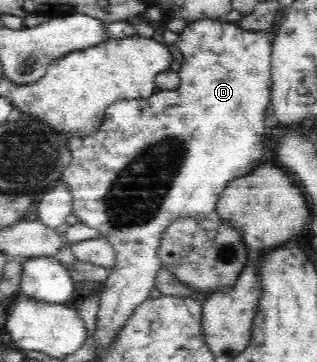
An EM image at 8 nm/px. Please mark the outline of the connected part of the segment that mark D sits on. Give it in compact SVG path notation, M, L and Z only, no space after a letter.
M203 18L196 22L190 22L178 34L175 43L182 56L182 62L179 71L181 83L174 90L161 90L160 92L151 94L149 97L142 97L137 100L119 100L113 102L105 113L104 119L100 122L98 129L89 135L83 137L83 147L75 149L71 153L71 163L63 170L60 175L60 181L66 185L68 191L72 195L72 214L77 215L78 221L96 229L101 236L107 238L107 241L114 247L116 251L116 262L111 268L111 273L102 285L100 293L101 303L99 305L98 331L93 335L95 341L102 345L109 345L111 339L119 337L120 329L127 323L128 317L131 317L136 306L141 305L143 301L147 301L151 289L156 285L156 273L159 269L159 256L156 253L160 237L163 229L179 217L193 216L205 217L215 209L220 193L227 187L227 184L235 178L241 177L251 172L258 164L261 155L263 155L263 142L265 142L265 116L267 115L270 103L270 89L272 87L272 77L270 72L270 59L272 41L277 31L277 25L263 31L245 31L239 28L233 22L221 22L209 18Z

